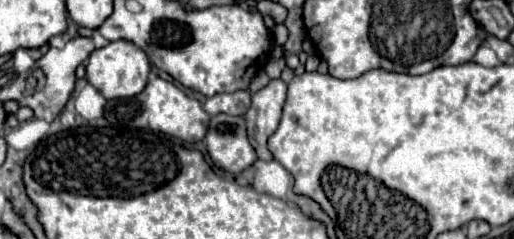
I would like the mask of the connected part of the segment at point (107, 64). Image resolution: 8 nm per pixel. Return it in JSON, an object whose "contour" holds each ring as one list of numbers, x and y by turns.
{"contour":[[117,40,109,42,103,48,97,48,91,52,87,60,87,82,93,84,107,100,111,98,131,98,139,94,145,84,147,84,147,74,149,74,149,60,143,50,137,50,133,42,127,40]]}

